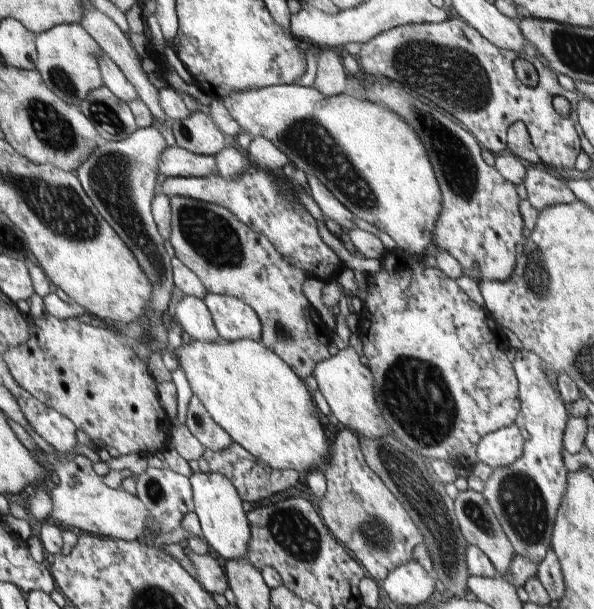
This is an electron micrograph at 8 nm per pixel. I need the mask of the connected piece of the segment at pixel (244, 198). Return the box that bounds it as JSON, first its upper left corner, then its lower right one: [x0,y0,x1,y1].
[161,161,341,283]

